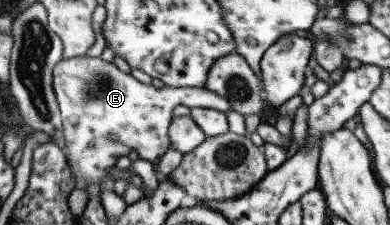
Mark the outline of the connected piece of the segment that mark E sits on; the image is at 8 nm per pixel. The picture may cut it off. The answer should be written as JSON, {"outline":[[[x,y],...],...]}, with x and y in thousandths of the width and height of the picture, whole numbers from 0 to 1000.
{"outline":[[[205,249],[154,267],[133,298],[131,391],[141,418],[141,453],[154,502],[156,591],[162,600],[162,662],[167,724],[182,756],[192,836],[213,840],[223,827],[256,827],[279,742],[297,733],[305,689],[326,689],[331,671],[349,671],[359,707],[392,729],[403,698],[413,698],[436,653],[431,556],[438,538],[438,493],[454,467],[490,480],[510,471],[569,493],[574,507],[592,489],[577,431],[546,404],[500,387],[392,387],[367,373],[341,347],[336,329],[308,316],[287,276],[274,280],[256,253]]]}

